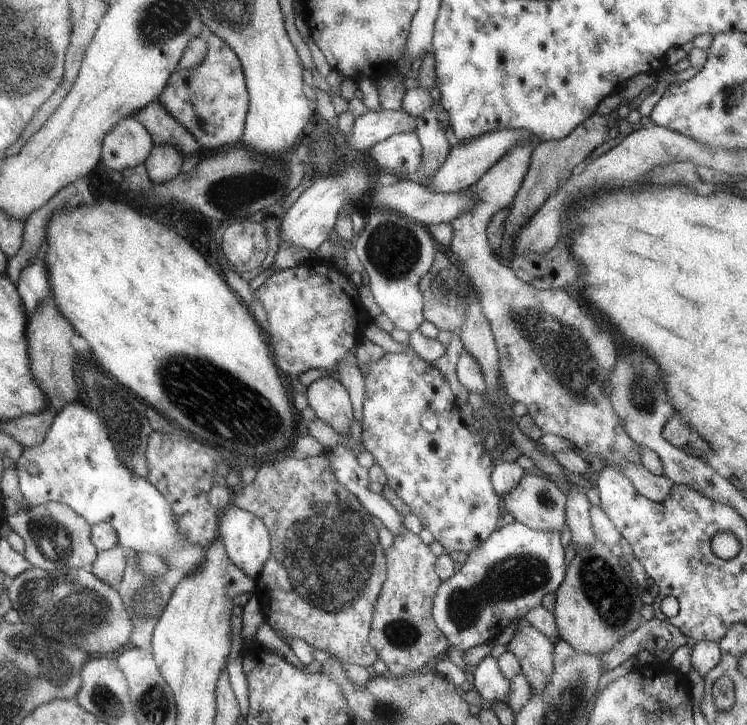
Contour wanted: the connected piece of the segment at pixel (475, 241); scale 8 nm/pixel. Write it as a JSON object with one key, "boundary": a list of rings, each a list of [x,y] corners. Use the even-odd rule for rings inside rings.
{"boundary":[[[534,137],[524,140],[510,150],[506,150],[497,164],[494,164],[484,177],[468,188],[470,192],[478,192],[478,206],[466,212],[456,220],[452,220],[454,236],[449,248],[452,254],[458,256],[458,264],[464,276],[470,278],[474,286],[476,298],[482,306],[482,312],[486,320],[490,322],[490,328],[495,337],[499,351],[499,370],[508,396],[513,403],[521,402],[528,407],[528,413],[532,420],[542,429],[542,433],[551,433],[566,438],[572,446],[582,450],[585,458],[610,460],[616,464],[632,462],[641,464],[641,446],[629,436],[625,429],[625,422],[618,416],[610,400],[610,372],[613,372],[614,364],[617,364],[618,352],[614,338],[608,330],[600,328],[596,318],[590,312],[588,304],[584,304],[578,298],[570,298],[564,290],[536,289],[533,285],[526,284],[514,273],[510,266],[502,262],[496,254],[492,253],[486,235],[486,229],[492,218],[502,208],[511,207],[514,196],[518,194],[520,186],[526,176],[526,170],[530,166],[530,158],[534,147],[539,141]]]}

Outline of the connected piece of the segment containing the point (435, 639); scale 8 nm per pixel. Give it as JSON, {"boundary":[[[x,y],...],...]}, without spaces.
{"boundary":[[[402,532],[394,537],[394,544],[386,554],[388,575],[385,587],[374,606],[370,638],[368,641],[388,667],[388,674],[401,677],[414,674],[434,656],[446,652],[446,636],[438,628],[433,616],[433,602],[437,590],[442,585],[441,577],[434,572],[436,556],[424,544],[419,534]]]}

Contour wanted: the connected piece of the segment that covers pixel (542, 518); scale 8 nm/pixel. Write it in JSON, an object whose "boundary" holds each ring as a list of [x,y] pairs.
{"boundary":[[[531,474],[524,476],[503,498],[508,513],[517,522],[532,529],[562,532],[566,506],[566,496],[562,492],[548,477]]]}

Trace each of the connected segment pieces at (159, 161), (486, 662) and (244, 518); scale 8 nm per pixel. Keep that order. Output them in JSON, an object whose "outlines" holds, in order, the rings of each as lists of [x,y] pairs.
{"outlines":[[[[160,144],[153,146],[152,154],[144,164],[153,184],[167,184],[181,175],[183,160],[178,148],[170,144]]],[[[491,655],[486,656],[473,671],[475,690],[484,701],[491,705],[504,702],[506,706],[510,706],[508,696],[511,680],[502,673],[498,659],[494,659]]],[[[228,506],[220,523],[221,540],[229,558],[249,576],[257,579],[270,556],[268,526],[252,512]]]]}

